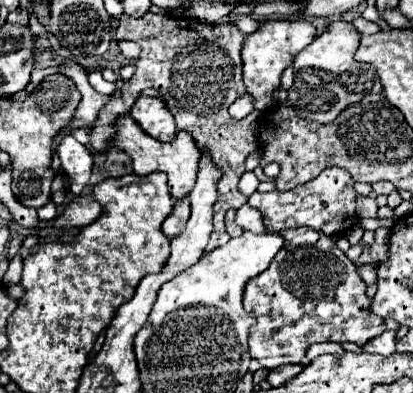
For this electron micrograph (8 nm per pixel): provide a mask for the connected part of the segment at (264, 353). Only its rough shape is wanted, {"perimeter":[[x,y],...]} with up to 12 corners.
{"perimeter":[[309,227],[281,231],[245,283],[265,369],[311,343],[385,331],[355,265]]}

